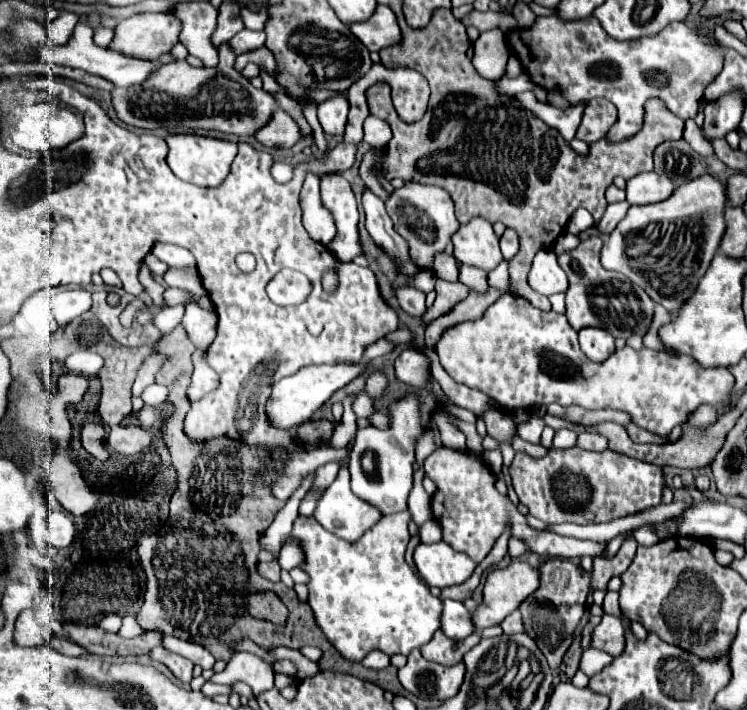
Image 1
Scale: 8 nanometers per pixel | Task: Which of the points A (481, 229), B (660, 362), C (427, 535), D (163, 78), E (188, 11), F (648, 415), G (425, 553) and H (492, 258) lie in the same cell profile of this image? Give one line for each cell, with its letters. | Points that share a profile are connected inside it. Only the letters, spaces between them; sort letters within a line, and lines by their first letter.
A H
B F
C
D
E
G

